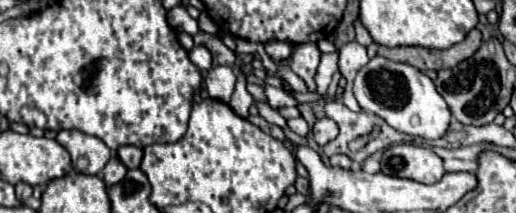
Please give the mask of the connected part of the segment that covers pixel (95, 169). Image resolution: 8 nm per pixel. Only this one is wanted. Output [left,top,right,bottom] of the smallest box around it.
[56,129,112,175]

